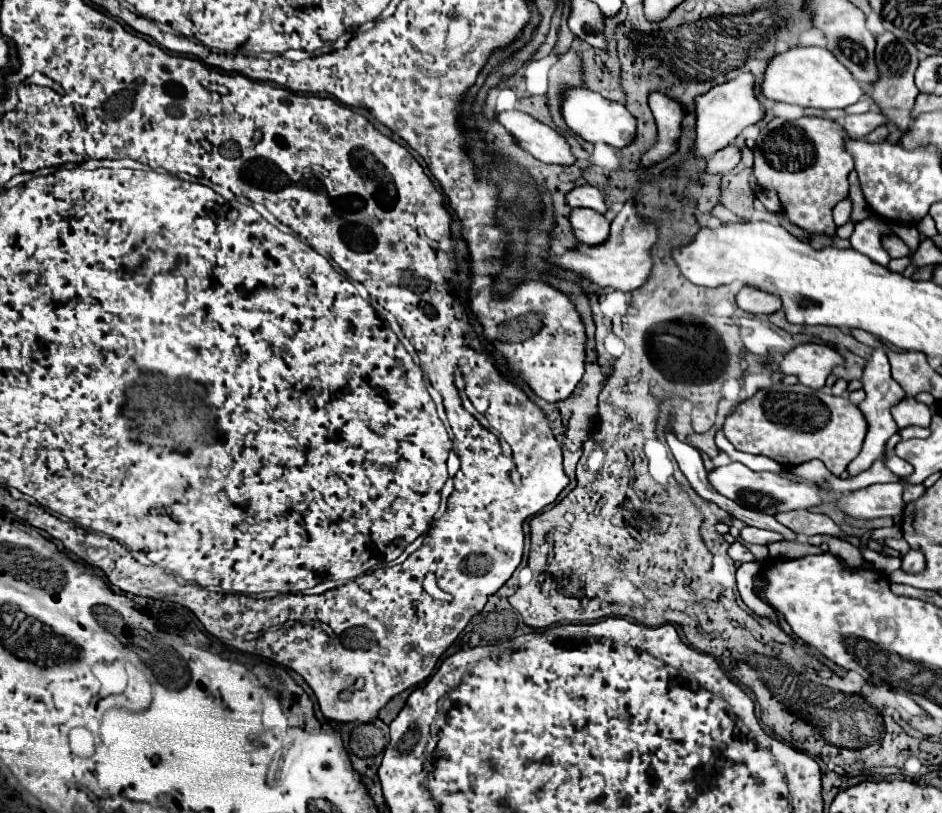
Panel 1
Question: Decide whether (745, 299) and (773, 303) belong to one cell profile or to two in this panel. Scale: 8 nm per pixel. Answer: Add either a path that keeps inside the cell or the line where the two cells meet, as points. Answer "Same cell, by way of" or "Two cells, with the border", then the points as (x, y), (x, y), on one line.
Same cell, by way of (759, 304)

